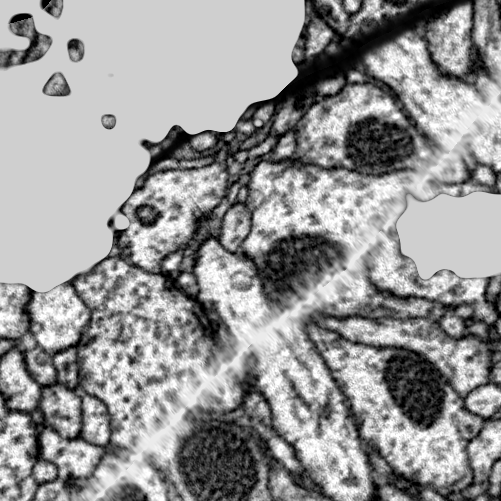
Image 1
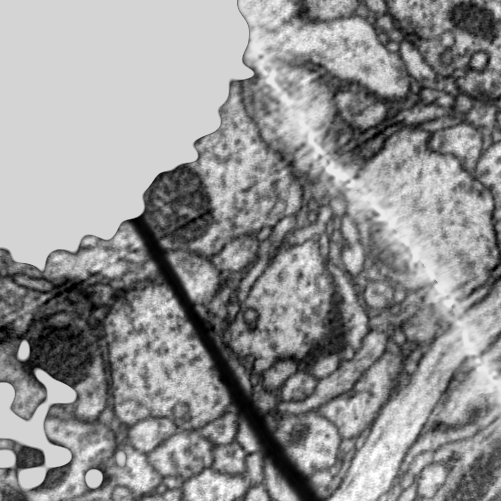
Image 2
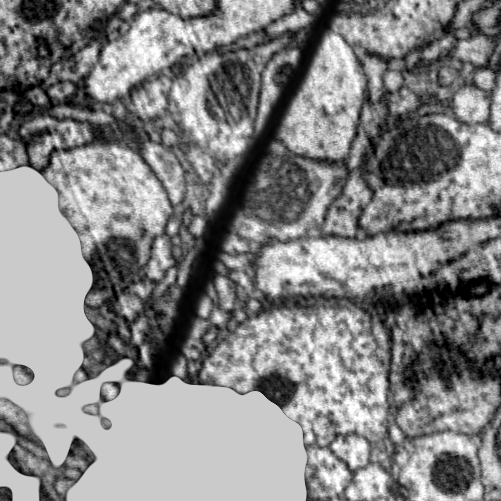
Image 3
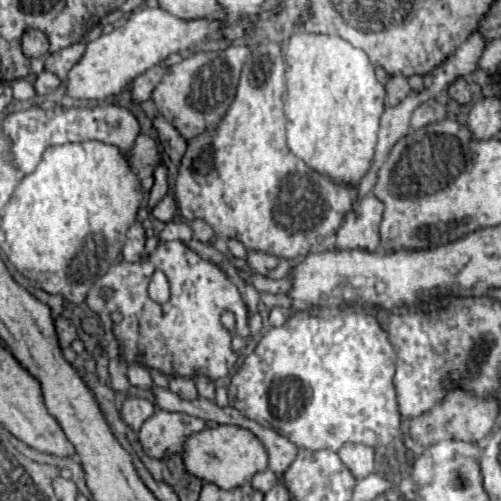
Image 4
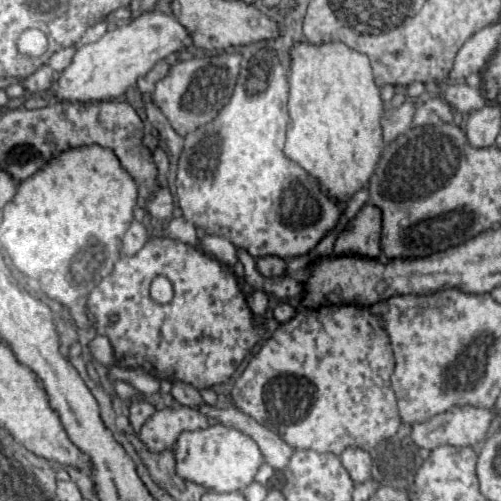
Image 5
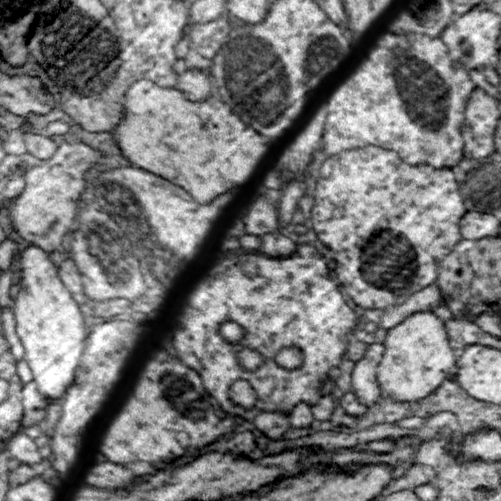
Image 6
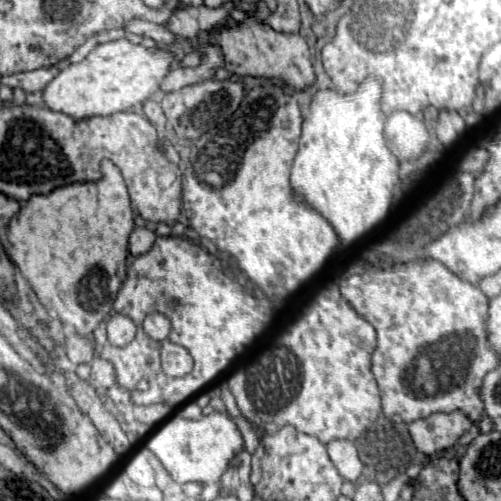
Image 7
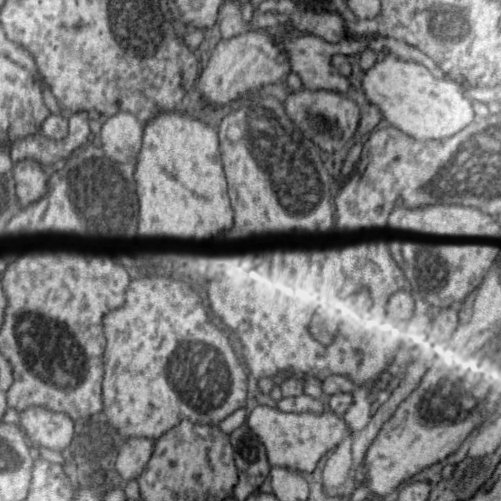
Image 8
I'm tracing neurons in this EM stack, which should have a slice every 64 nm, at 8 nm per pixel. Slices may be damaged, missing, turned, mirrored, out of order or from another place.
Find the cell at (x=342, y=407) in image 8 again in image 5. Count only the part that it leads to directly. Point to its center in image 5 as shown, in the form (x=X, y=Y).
(x=140, y=412)

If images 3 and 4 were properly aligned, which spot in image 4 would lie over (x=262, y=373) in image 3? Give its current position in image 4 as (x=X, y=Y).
(x=278, y=382)

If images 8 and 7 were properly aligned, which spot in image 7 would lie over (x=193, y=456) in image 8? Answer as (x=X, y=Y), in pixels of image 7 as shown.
(x=285, y=463)

